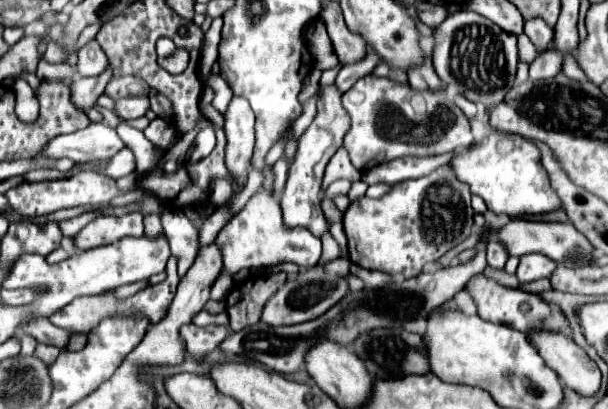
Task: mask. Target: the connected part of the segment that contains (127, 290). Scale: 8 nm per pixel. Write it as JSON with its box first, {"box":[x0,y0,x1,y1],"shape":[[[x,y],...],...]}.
{"box":[112,281,146,299],"shape":[[[140,281],[140,283],[134,283],[134,285],[124,285],[124,287],[118,287],[118,289],[114,289],[112,291],[112,295],[116,297],[116,299],[126,299],[126,297],[132,297],[134,293],[138,293],[140,289],[144,289],[146,285],[144,285],[144,281]]]}

